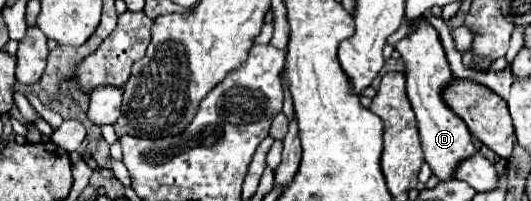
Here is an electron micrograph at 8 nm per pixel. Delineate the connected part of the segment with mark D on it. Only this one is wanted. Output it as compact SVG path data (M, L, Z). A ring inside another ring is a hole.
M420 20L420 24L408 32L406 38L402 38L396 44L396 50L400 52L402 60L404 60L404 76L406 76L406 94L410 100L410 106L416 114L416 124L418 124L418 132L420 132L420 140L422 140L422 150L424 150L424 160L430 164L432 172L440 178L440 180L448 180L454 178L454 170L456 166L476 154L476 148L472 144L472 136L464 124L462 118L458 118L446 104L442 98L442 90L444 86L452 80L452 70L446 58L446 52L442 48L440 36L436 32L436 28L426 22Z

